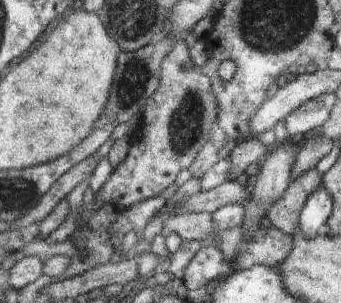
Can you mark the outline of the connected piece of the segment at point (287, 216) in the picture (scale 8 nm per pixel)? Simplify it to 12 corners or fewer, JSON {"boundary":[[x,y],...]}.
{"boundary":[[316,167],[292,179],[265,222],[287,235],[322,182]]}

